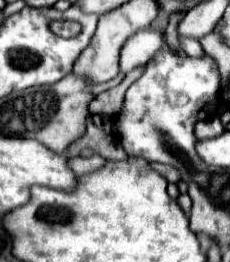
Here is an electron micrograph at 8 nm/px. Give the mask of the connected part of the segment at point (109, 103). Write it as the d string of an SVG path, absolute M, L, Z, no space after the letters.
M143 67L133 69L131 73L125 75L123 83L119 83L119 85L97 95L95 99L89 103L89 113L92 115L105 114L109 116L119 113L121 105L123 105L125 91L127 91L127 87L141 75L141 69L143 69Z

